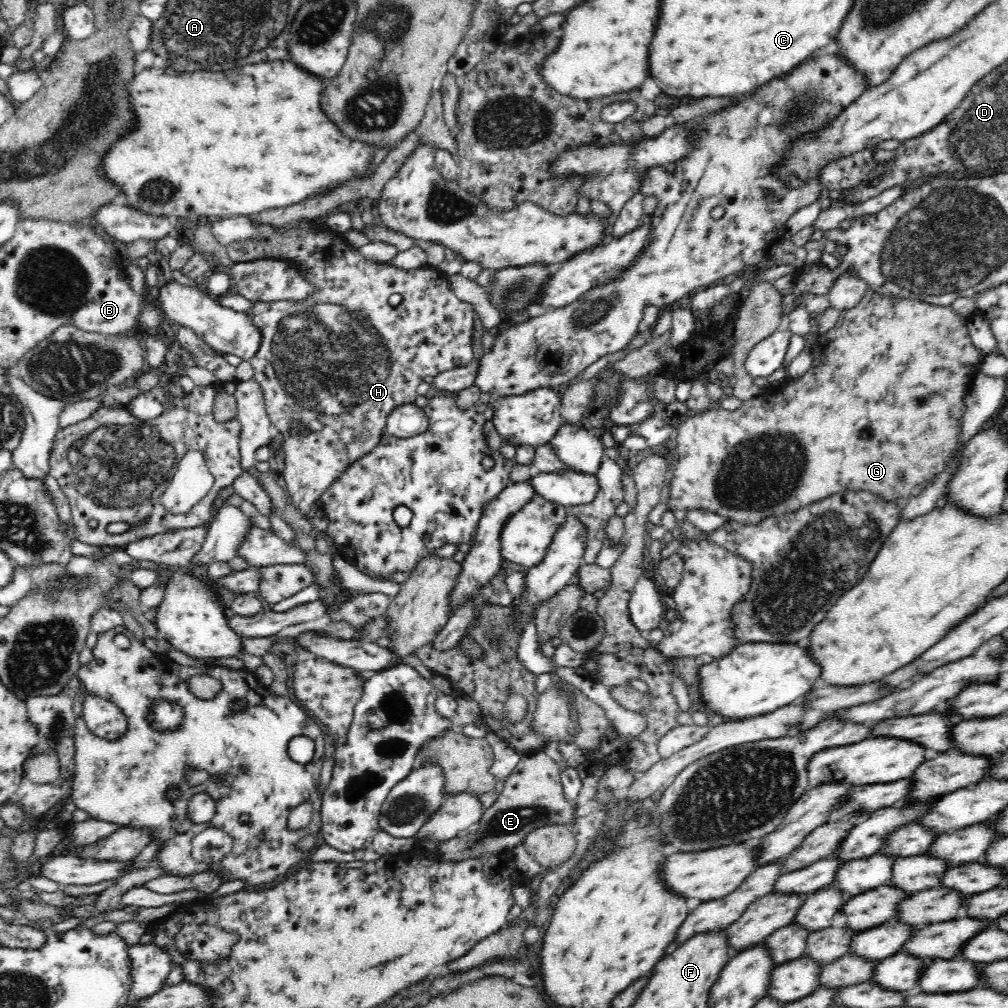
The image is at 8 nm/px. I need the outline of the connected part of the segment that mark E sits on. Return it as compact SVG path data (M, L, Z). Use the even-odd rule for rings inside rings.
M542 750L521 754L521 757L518 765L505 778L505 786L497 800L485 810L480 823L466 831L464 836L456 836L439 843L438 848L442 852L442 857L464 860L482 853L498 855L506 849L521 848L526 836L534 830L546 826L571 827L577 824L577 805L574 801L566 799L556 763Z

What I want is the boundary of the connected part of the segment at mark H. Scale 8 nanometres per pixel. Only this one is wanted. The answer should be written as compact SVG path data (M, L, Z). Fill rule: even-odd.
M296 222L294 227L289 227L289 224L286 227L278 227L277 234L271 237L270 241L244 240L232 242L226 247L228 256L236 263L268 257L296 263L303 270L307 280L318 286L318 292L314 296L306 298L306 300L300 300L300 302L257 301L257 305L250 311L250 315L254 317L256 327L260 327L263 335L263 344L259 352L250 360L254 370L253 379L261 386L265 407L275 431L281 434L281 454L283 454L284 459L284 471L280 480L286 491L290 492L292 504L296 505L296 508L306 515L306 512L312 506L312 502L320 498L321 494L326 491L326 488L332 486L334 480L338 480L337 476L340 476L350 463L369 453L379 443L380 435L384 433L389 412L392 412L397 406L414 403L419 395L416 388L418 388L420 382L424 382L426 376L435 377L441 372L467 365L474 359L474 352L472 352L471 346L474 309L471 304L460 300L453 293L447 276L438 271L437 268L424 266L406 271L400 268L386 267L384 264L377 264L376 261L364 258L362 254L358 253L358 250L348 246L346 242L337 237L336 233L332 231L324 232L322 229L312 229L308 222ZM392 294L400 294L401 302L397 306L392 306L388 302Z

